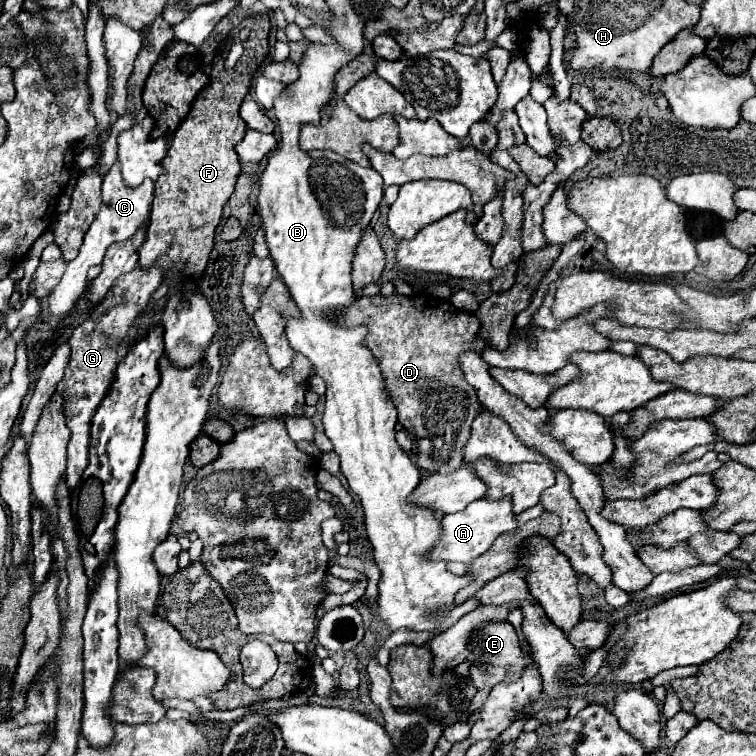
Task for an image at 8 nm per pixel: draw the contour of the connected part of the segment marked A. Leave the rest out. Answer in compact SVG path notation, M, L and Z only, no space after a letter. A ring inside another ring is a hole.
M504 497L504 499L498 499L498 501L476 499L464 511L444 515L440 525L442 525L442 537L440 537L440 543L432 549L430 557L438 559L438 561L462 561L462 563L468 563L468 561L480 557L484 551L488 551L488 547L494 543L494 539L500 533L514 531L518 527L518 521L516 521L516 515L512 515L510 499Z

